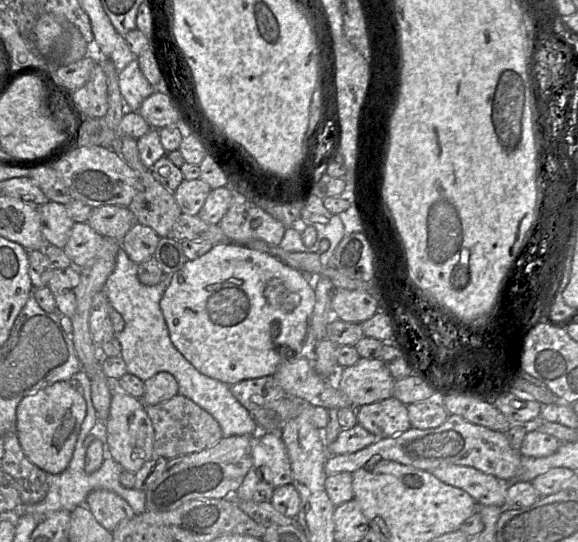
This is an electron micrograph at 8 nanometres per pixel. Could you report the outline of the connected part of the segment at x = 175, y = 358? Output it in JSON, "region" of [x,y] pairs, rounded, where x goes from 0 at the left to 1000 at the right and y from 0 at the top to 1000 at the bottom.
{"region":[[[209,458],[197,500],[178,531],[190,565],[209,581],[216,596],[215,607],[199,616],[199,624],[208,633],[209,659],[218,672],[220,688],[251,705],[275,686],[291,686],[308,707],[308,729],[324,732],[356,756],[379,780],[386,806],[446,801],[450,792],[433,758],[405,732],[398,712],[346,688],[298,635],[277,570],[277,554],[299,506],[284,506],[277,522],[253,528],[240,518],[237,500],[239,489]]]}

